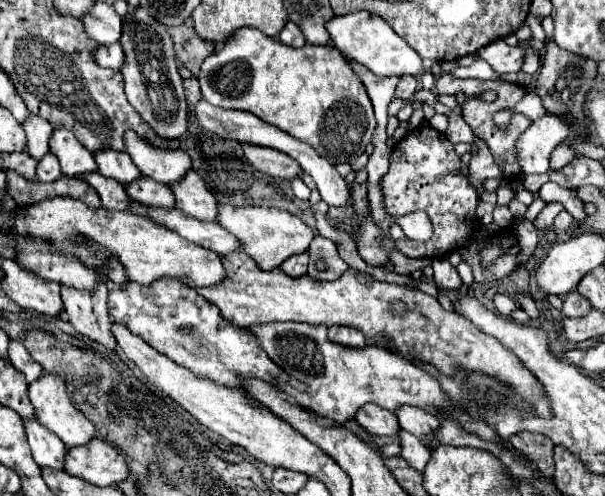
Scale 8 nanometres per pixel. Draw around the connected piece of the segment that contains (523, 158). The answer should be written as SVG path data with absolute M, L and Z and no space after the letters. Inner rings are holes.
M544 115L536 119L516 141L518 165L524 175L546 173L552 149L564 141L564 119Z

